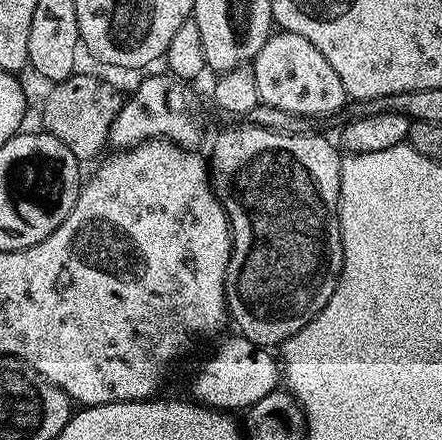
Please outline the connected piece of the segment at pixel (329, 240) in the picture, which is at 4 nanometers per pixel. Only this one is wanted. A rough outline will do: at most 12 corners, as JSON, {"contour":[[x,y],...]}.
{"contour":[[228,127],[231,322],[265,349],[322,310],[344,267],[324,135]]}

